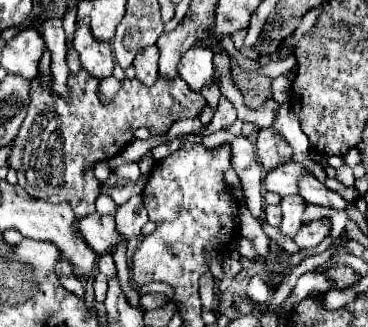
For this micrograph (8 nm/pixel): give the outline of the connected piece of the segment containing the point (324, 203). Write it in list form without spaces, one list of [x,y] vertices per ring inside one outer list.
[[[313,175],[309,177],[303,177],[299,181],[299,195],[307,201],[307,203],[313,203],[313,205],[321,205],[321,207],[335,207],[339,211],[347,209],[347,201],[337,193],[337,191],[331,191],[327,189],[321,181],[317,181]]]

